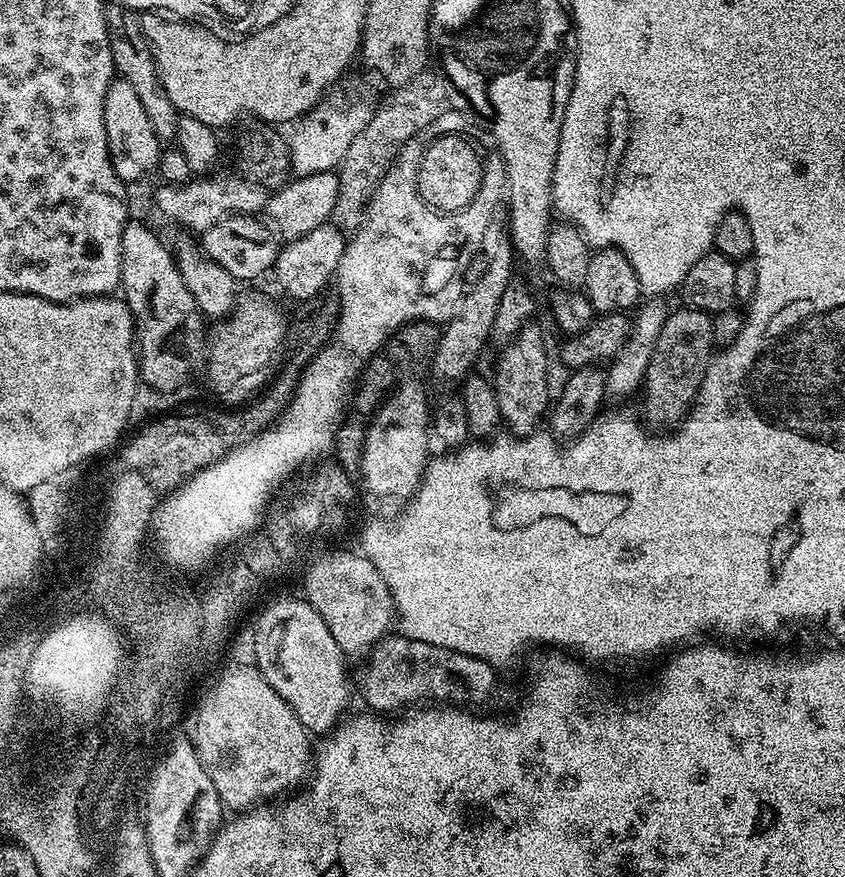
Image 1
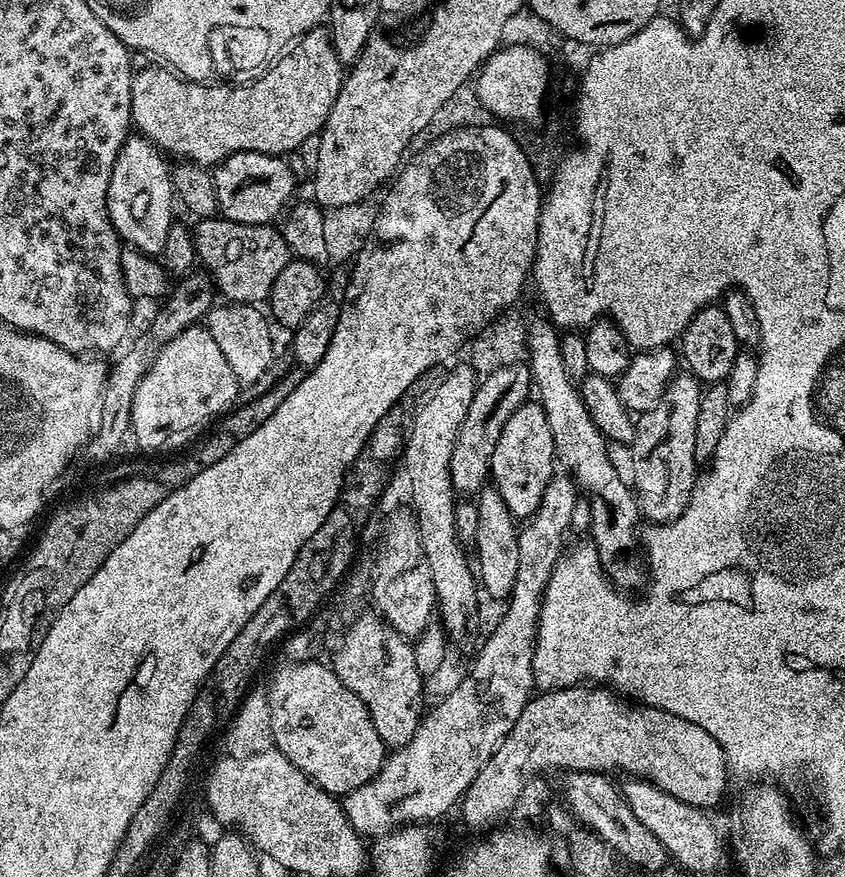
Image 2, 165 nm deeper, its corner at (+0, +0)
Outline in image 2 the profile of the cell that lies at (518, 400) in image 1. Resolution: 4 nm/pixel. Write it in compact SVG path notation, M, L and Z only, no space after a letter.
M525 402L518 410L514 410L514 414L510 414L506 426L502 426L502 434L498 436L498 446L494 446L490 465L491 483L498 490L498 494L502 494L502 502L506 502L510 514L517 521L527 521L528 517L534 515L538 510L538 506L542 502L542 494L552 481L554 475L552 464L554 465L555 460L554 438L550 434L550 426L546 422L546 414L542 410L542 406L539 402Z

